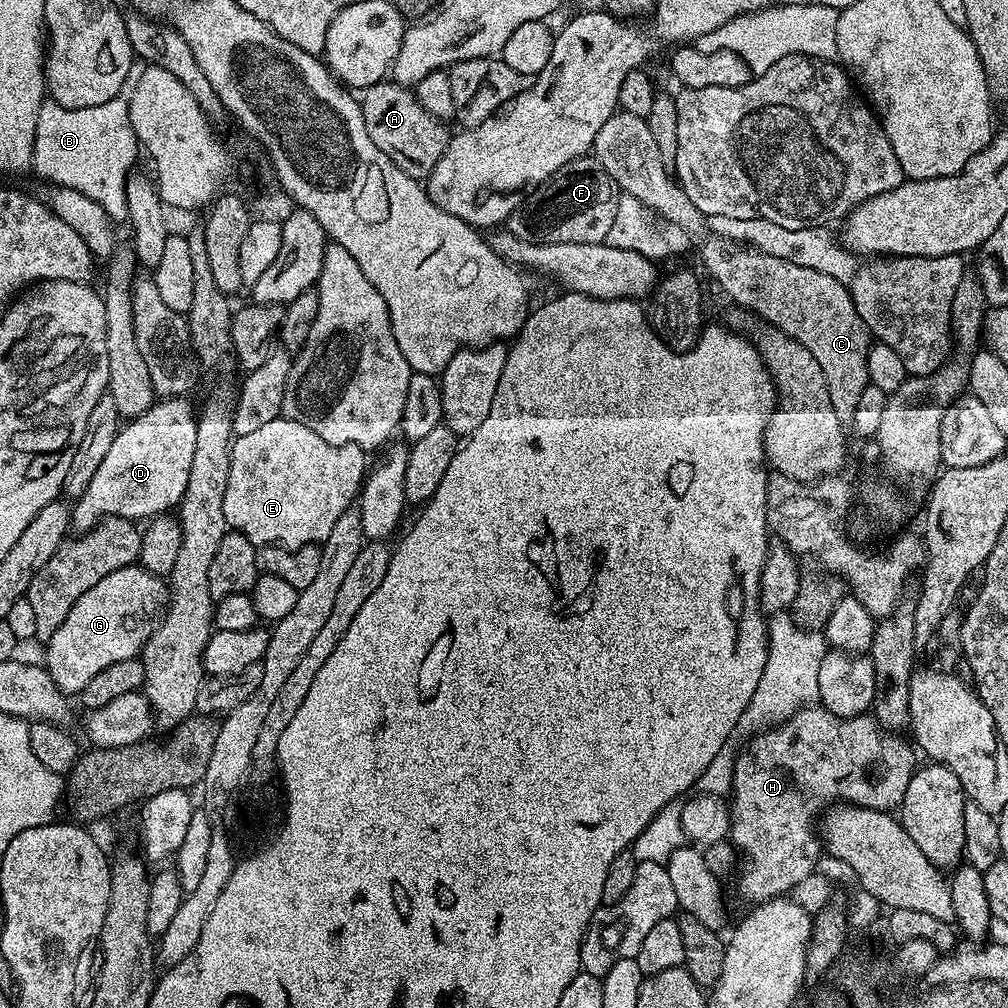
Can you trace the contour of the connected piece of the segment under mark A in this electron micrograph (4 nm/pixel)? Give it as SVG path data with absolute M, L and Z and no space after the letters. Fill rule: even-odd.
M381 82L363 89L360 100L362 118L366 122L366 134L370 134L370 142L398 166L408 176L423 181L438 166L438 158L446 150L450 139L441 121L434 119L418 102L415 91L411 87L395 82Z

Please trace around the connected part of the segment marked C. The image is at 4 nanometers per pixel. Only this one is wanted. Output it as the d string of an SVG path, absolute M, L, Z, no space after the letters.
M712 234L709 237L700 248L700 260L704 263L705 270L716 279L717 286L733 300L731 303L735 307L745 308L767 327L776 328L782 334L797 340L802 346L806 346L806 350L810 350L810 354L814 354L814 362L822 366L822 374L826 377L830 403L840 415L841 421L851 421L858 406L858 398L862 398L862 390L866 390L869 385L867 364L870 333L854 306L851 291L846 287L845 281L835 280L830 274L822 274L794 262L786 262L786 258L774 258L774 254L758 252L750 246L722 236Z

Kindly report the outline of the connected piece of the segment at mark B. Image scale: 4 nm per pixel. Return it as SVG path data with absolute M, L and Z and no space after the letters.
M122 96L104 102L101 106L80 108L62 107L51 98L45 99L38 110L38 128L34 130L34 172L42 179L49 180L49 185L83 192L95 198L106 211L113 211L115 215L125 215L125 184L135 167L133 164L136 156L140 154L139 140L129 126L128 114L128 101Z

